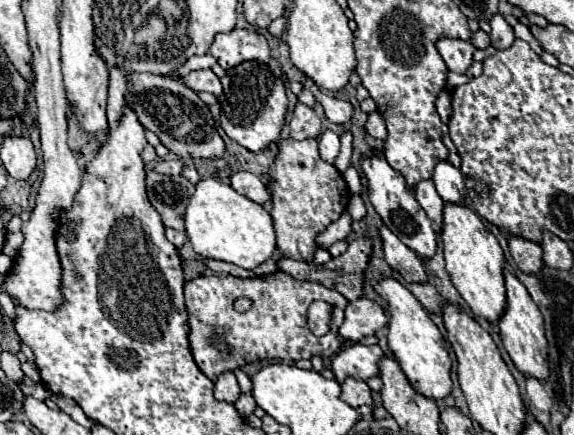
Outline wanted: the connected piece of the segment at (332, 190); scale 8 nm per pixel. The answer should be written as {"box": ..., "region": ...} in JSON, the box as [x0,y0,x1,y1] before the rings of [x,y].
{"box":[268,139,350,259],"region":[[[314,139],[278,141],[278,153],[268,179],[272,191],[272,217],[278,245],[288,245],[288,251],[282,251],[282,255],[290,259],[312,257],[318,249],[314,237],[324,231],[332,221],[336,221],[348,205],[350,191],[346,181],[334,165],[320,159],[318,143]]]}

